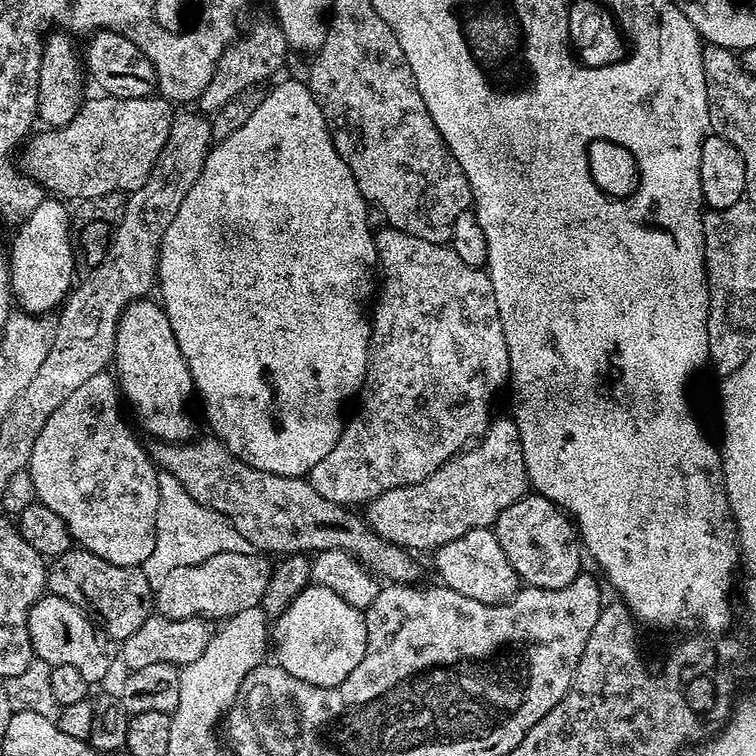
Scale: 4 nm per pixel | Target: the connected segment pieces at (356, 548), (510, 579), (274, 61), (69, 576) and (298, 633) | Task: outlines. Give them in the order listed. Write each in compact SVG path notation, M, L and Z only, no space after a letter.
M215 438L201 444L151 445L153 464L160 472L169 472L182 482L186 494L204 508L210 509L233 524L260 554L315 554L330 549L342 549L360 561L377 579L398 584L415 583L420 568L407 549L382 539L367 523L345 505L326 502L303 476L279 476L258 470L239 460L231 450Z
M492 528L470 530L470 534L462 534L462 538L454 538L454 542L446 542L435 549L434 556L439 583L453 588L458 594L466 594L466 598L474 598L474 602L502 604L516 595L521 587L522 581L514 566L506 562L506 554L502 554L502 546L498 546L498 538Z
M275 19L260 20L248 32L248 37L237 39L225 50L222 58L218 58L214 74L210 82L206 82L206 90L202 90L198 101L198 108L201 113L213 114L220 107L225 106L232 98L243 92L255 89L256 84L263 80L271 81L276 71L284 64L284 59L290 55L290 49L286 42L286 34L280 29Z
M74 546L61 556L51 557L46 588L51 595L66 598L66 602L74 602L74 606L89 613L113 642L123 642L130 638L130 634L134 634L134 630L138 630L138 626L142 626L142 622L146 622L146 618L154 612L154 586L140 568L114 566L114 562L106 562L106 558L98 558L98 554L90 554L79 546Z
M309 586L286 606L283 616L277 616L271 625L270 634L273 639L281 636L284 625L284 660L282 666L286 674L294 674L307 684L329 688L338 686L346 678L350 678L350 670L362 662L366 654L368 631L364 621L364 612L350 606L350 602L342 602L334 590L317 586Z

